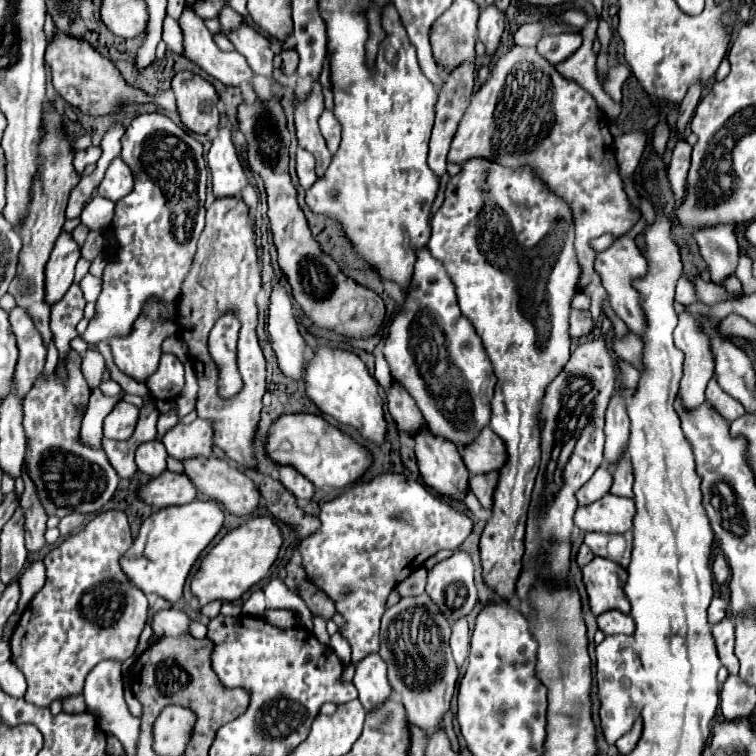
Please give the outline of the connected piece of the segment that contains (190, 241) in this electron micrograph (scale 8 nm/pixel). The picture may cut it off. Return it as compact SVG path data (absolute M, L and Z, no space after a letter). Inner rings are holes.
M160 112L140 114L132 120L132 124L126 128L126 134L122 136L120 158L134 174L134 190L116 202L112 228L118 250L102 276L104 284L96 302L98 318L88 324L84 334L80 334L80 338L88 344L98 344L110 336L126 336L150 296L158 296L162 302L172 302L178 298L182 280L186 278L186 272L190 272L190 264L194 260L198 236L205 226L206 160L202 156L202 144L194 136L190 136L184 128Z

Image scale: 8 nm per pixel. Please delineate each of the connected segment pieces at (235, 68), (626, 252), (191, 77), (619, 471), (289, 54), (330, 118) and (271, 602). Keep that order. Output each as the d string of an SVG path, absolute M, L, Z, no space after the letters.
M186 8L180 16L180 28L184 32L184 50L186 58L196 62L206 74L214 76L226 86L240 86L248 82L252 86L254 72L250 72L250 66L246 60L236 54L222 52L214 40L208 28L204 26L202 18L196 16L190 8Z
M641 215L640 220L632 227L630 234L624 234L622 238L618 238L610 248L602 250L596 254L596 260L594 260L594 270L598 272L600 280L602 280L602 286L606 288L608 292L608 302L612 306L612 310L626 322L628 328L632 328L634 334L642 334L644 332L644 326L646 326L646 320L644 320L644 312L642 312L642 300L640 300L640 294L634 292L634 288L630 286L634 278L640 278L644 276L644 272L648 272L648 264L646 260L640 256L640 250L635 244L636 234L643 230L647 222Z
M178 72L172 78L176 108L186 128L196 134L206 134L218 126L218 94L210 82L194 72Z
M622 456L612 472L614 476L614 484L612 484L612 494L616 496L626 496L626 498L632 498L632 482L634 482L634 476L632 476L632 466L628 462L626 456Z
M282 50L282 70L284 70L284 74L286 76L290 76L290 74L294 74L296 72L296 68L298 68L298 54L296 54L296 50Z
M324 110L318 122L320 122L320 132L322 132L322 136L324 136L326 144L328 144L330 154L336 154L336 150L340 146L340 132L342 132L338 120L334 118L334 114L330 110Z
M278 578L270 580L266 584L264 592L266 592L266 608L286 608L286 610L296 612L302 622L312 620L312 612L306 608L304 600L300 596L296 596L292 590L288 590L282 580L278 580Z

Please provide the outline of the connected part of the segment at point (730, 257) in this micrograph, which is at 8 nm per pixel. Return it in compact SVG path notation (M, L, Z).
M716 224L694 230L694 240L698 242L700 254L708 264L712 282L716 284L732 274L738 264L738 242L734 228L736 224Z

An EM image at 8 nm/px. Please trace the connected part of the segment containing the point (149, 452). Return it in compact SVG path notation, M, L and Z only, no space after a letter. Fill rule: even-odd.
M152 440L146 444L140 444L136 448L136 466L140 472L156 478L166 470L166 448L160 440Z

